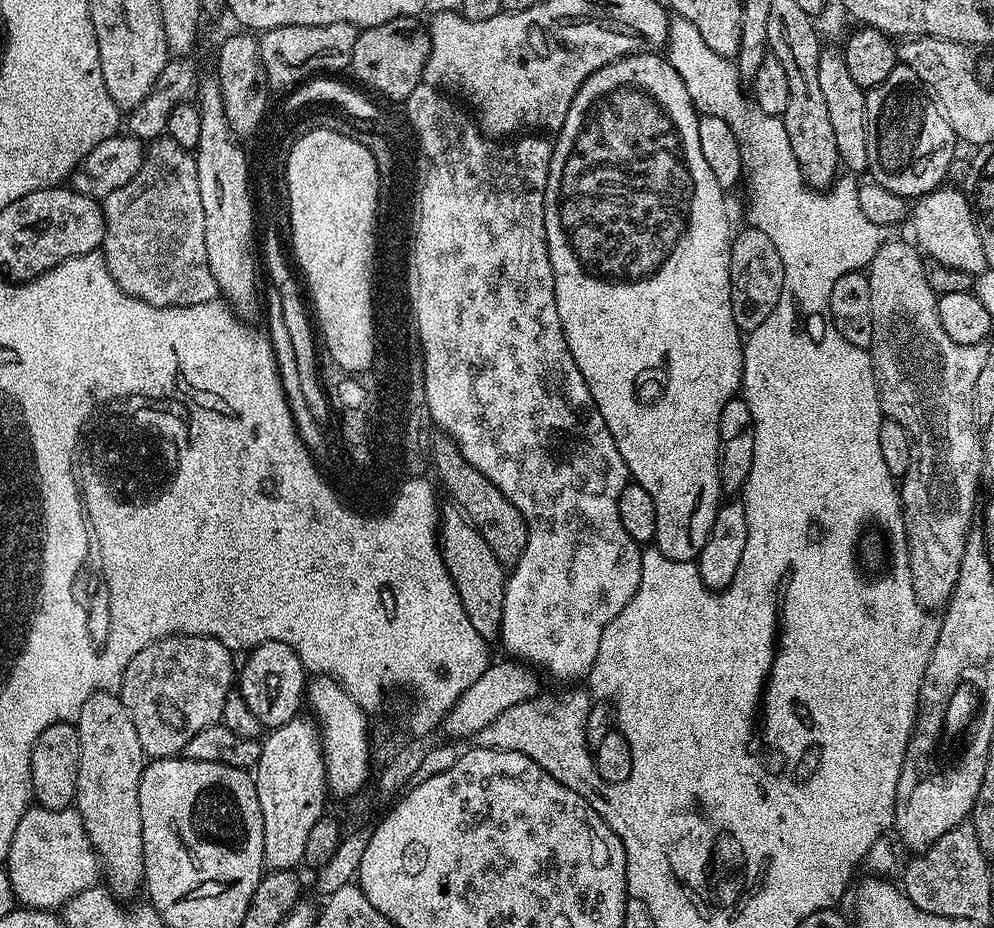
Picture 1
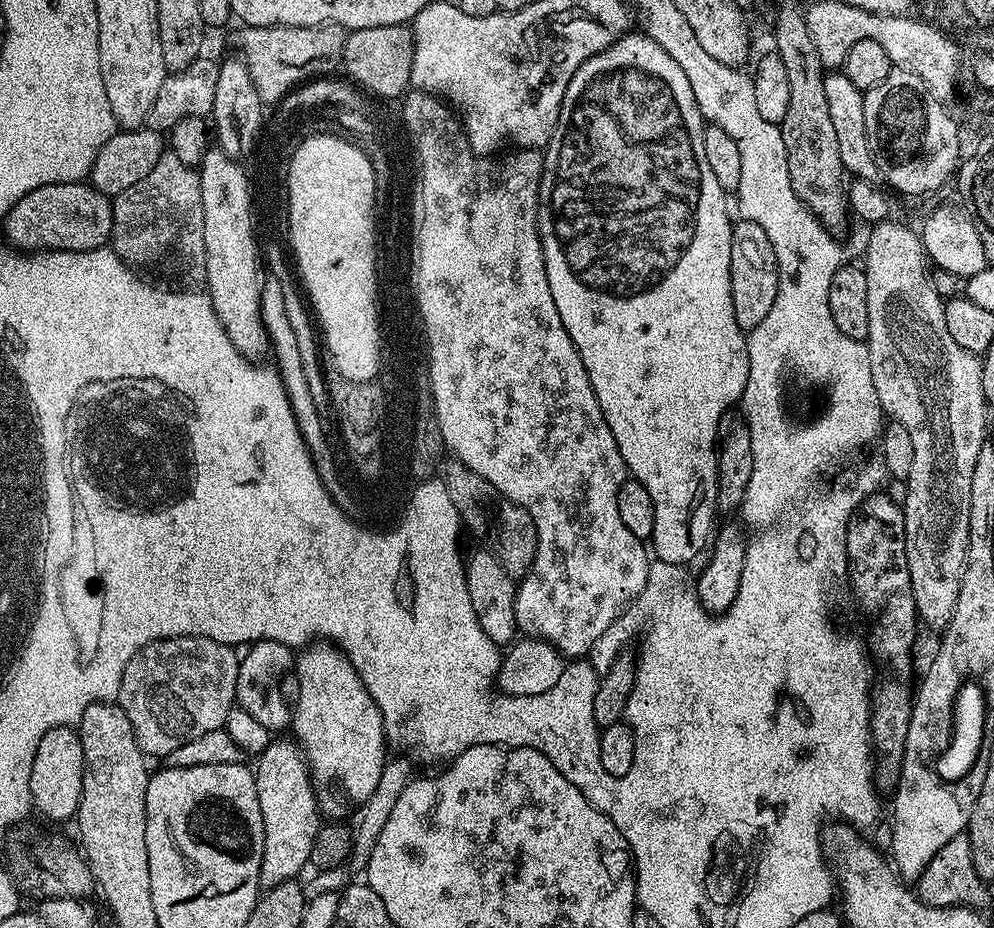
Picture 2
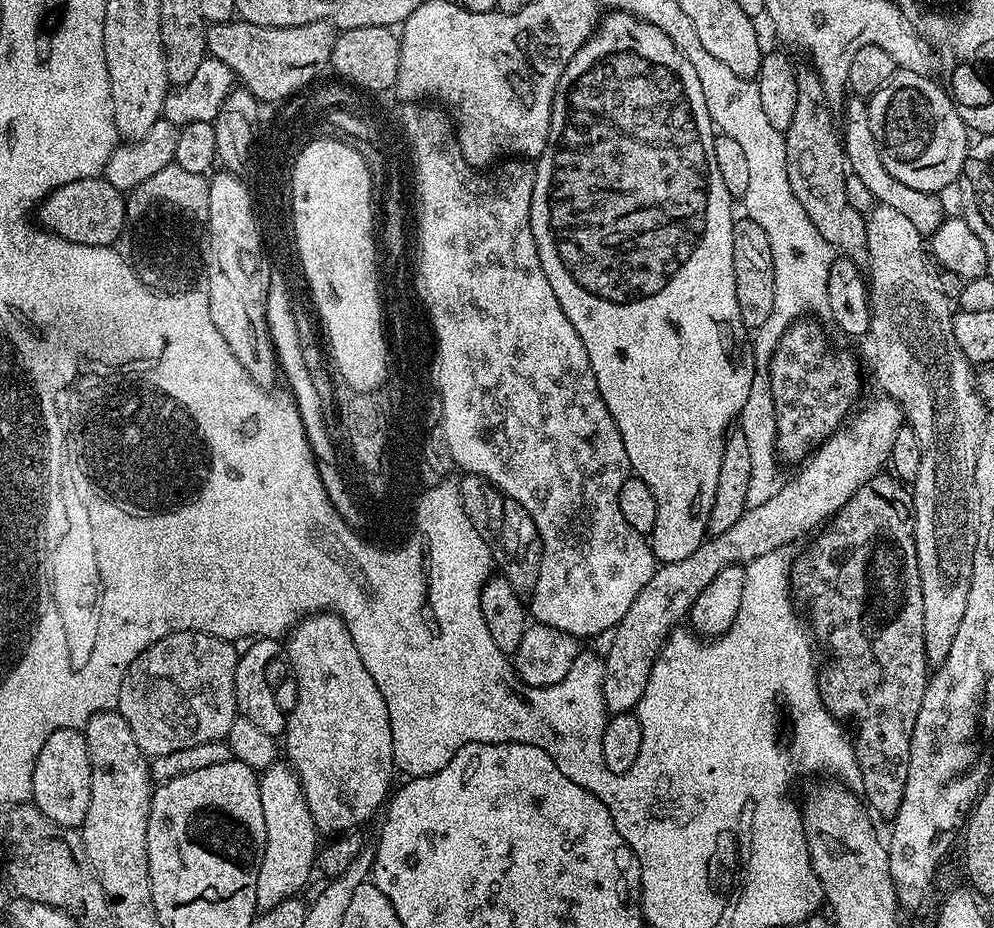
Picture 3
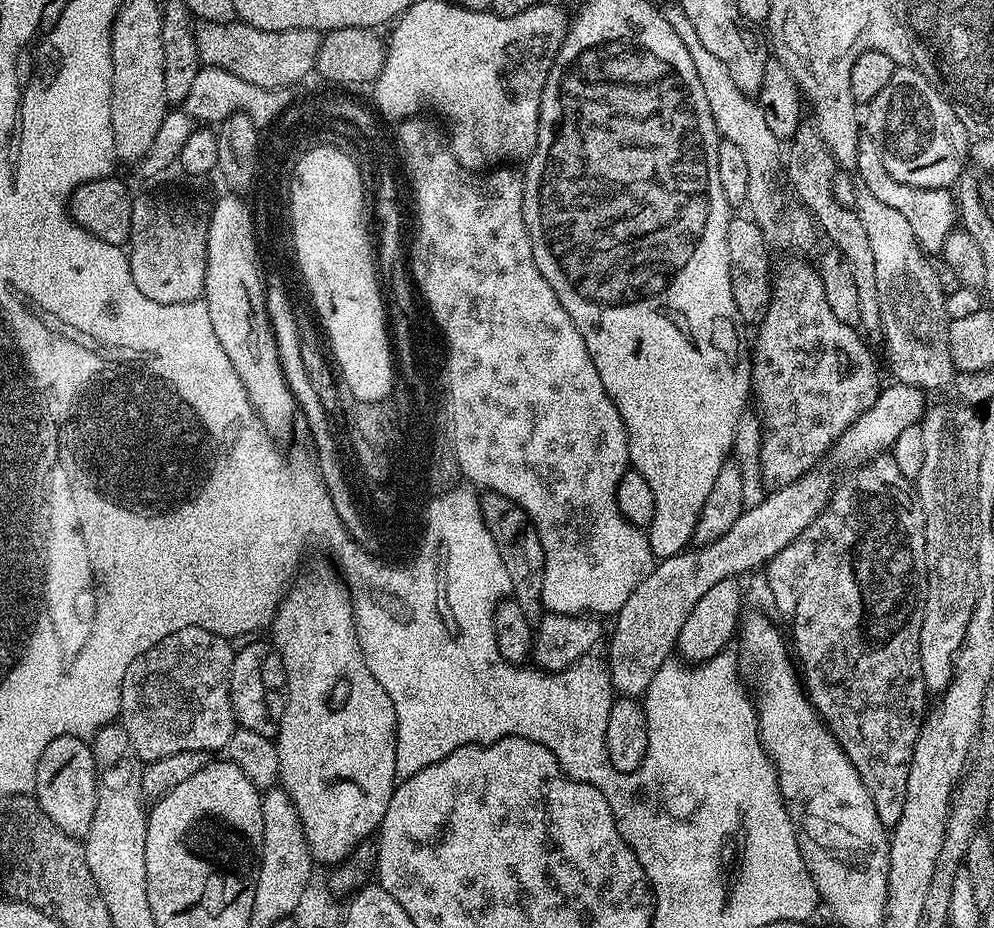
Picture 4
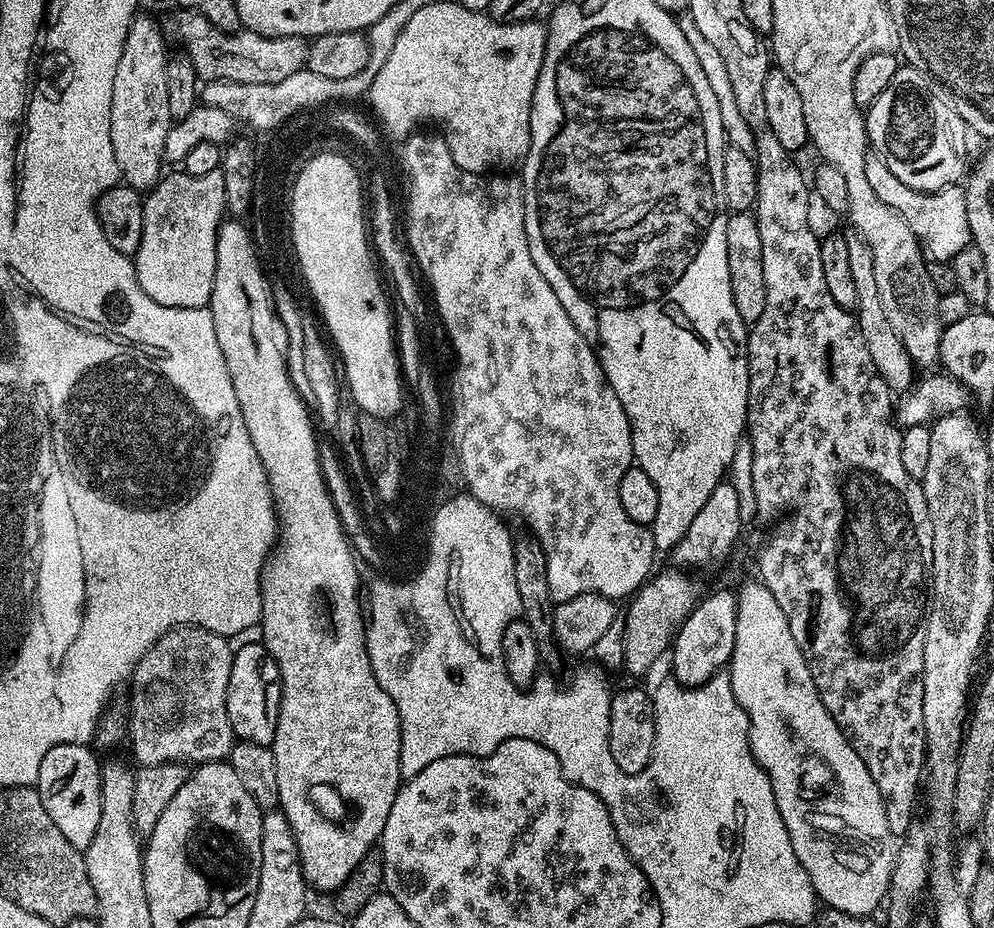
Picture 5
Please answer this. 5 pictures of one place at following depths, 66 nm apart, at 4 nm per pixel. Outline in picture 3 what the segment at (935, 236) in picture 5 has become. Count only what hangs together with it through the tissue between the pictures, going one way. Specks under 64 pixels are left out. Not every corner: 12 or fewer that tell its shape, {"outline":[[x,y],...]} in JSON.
{"outline":[[867,103],[845,108],[851,175],[876,204],[899,210],[931,237],[946,218],[935,192],[914,190],[882,166]]}

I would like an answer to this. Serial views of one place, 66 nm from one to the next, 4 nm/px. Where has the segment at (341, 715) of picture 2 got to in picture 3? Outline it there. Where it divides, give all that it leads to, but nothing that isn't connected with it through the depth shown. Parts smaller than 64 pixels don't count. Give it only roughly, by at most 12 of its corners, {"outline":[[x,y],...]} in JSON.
{"outline":[[335,611],[286,637],[282,748],[321,833],[393,787],[390,714]]}

